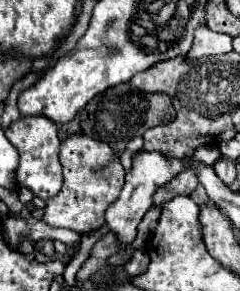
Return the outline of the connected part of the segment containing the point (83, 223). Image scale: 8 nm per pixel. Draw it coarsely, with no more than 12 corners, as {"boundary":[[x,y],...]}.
{"boundary":[[103,141],[61,143],[63,189],[43,221],[79,235],[105,225],[125,171]]}

